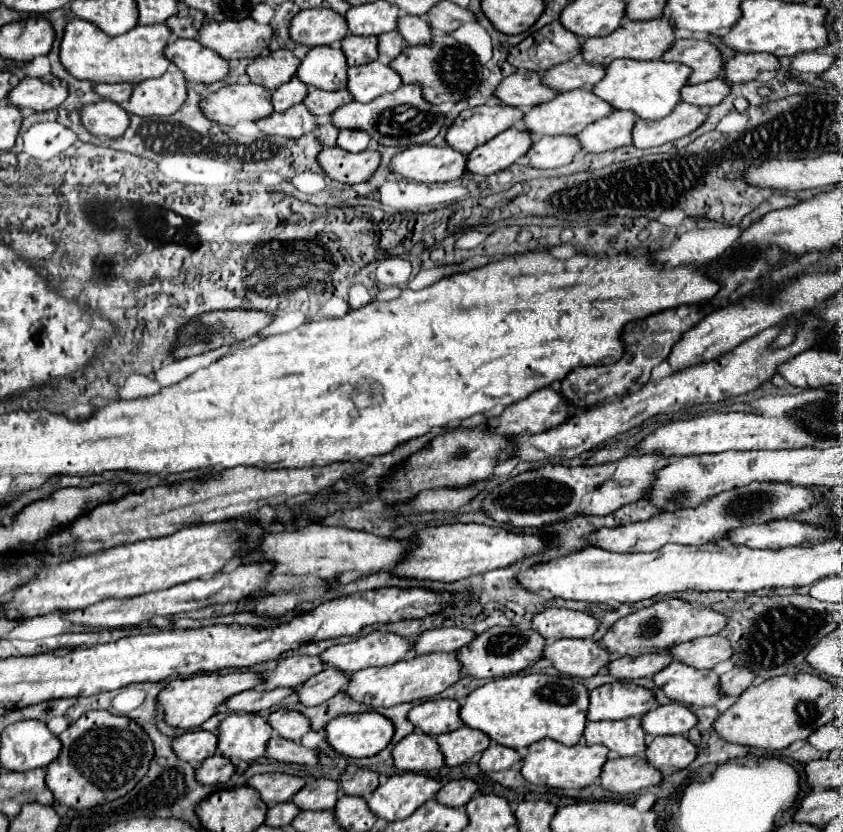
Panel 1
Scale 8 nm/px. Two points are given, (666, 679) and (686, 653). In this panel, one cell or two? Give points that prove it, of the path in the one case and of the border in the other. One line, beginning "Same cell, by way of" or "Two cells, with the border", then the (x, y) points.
Two cells, with the border (673, 660), (677, 660), (677, 662), (684, 663), (684, 665), (689, 665), (690, 667), (695, 667), (696, 669), (701, 670)

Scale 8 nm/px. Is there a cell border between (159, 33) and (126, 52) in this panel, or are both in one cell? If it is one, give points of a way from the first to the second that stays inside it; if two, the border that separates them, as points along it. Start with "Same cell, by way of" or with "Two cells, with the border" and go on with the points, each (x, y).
Same cell, by way of (137, 34), (127, 48)

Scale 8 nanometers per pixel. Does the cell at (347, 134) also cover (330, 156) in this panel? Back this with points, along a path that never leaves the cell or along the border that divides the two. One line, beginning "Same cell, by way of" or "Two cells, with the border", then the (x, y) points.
Two cells, with the border (337, 146), (344, 149), (344, 151), (349, 151), (350, 153), (357, 153), (361, 150), (365, 151), (367, 148), (371, 147)

